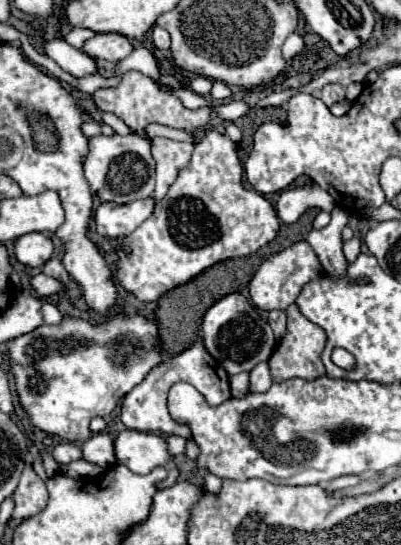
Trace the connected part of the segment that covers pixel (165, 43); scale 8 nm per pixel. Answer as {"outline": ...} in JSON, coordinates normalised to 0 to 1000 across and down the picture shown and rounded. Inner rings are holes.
{"outline":[[[382,50],[382,79],[387,79],[387,86],[397,90],[397,94],[416,94],[421,86],[426,86],[426,72],[421,72],[421,61],[411,57],[411,53],[401,53],[401,50]]]}

